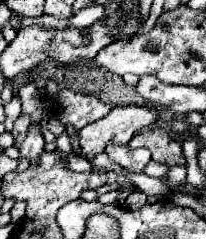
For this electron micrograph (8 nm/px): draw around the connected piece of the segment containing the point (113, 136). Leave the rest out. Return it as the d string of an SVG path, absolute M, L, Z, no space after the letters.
M145 105L113 107L107 117L81 129L79 141L83 157L91 159L101 153L107 143L129 143L135 133L151 127L157 119L159 111Z

